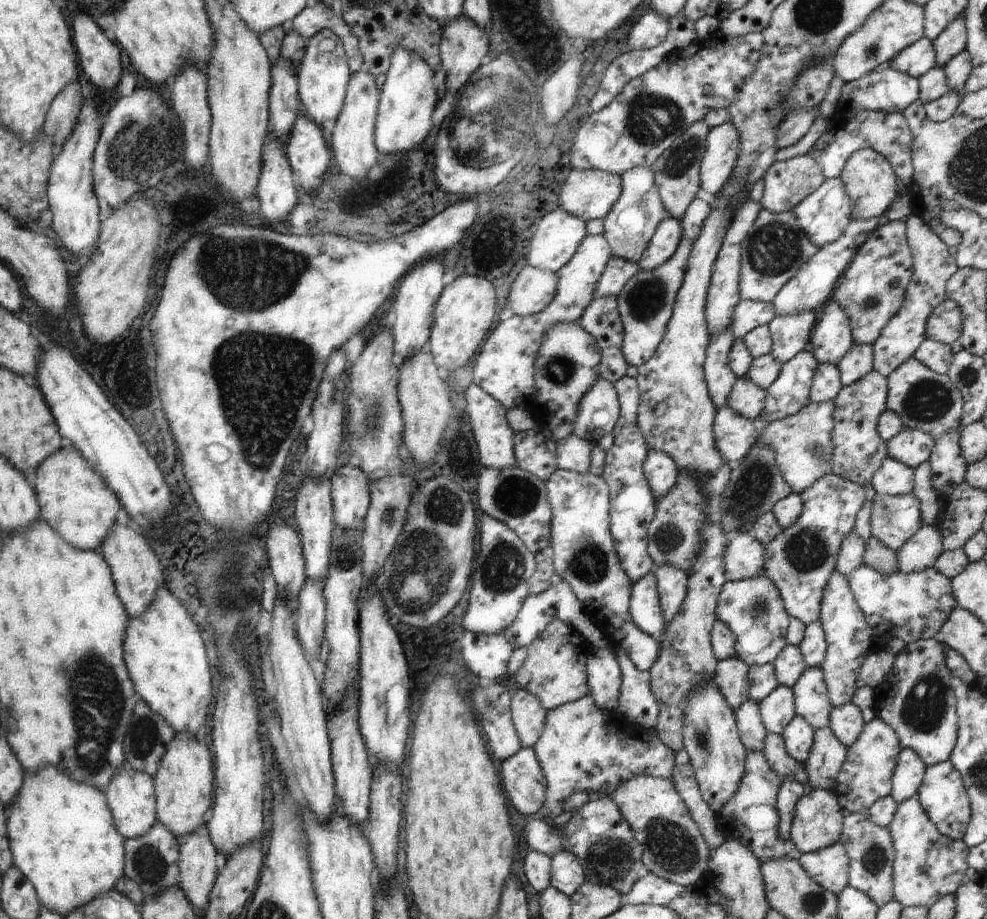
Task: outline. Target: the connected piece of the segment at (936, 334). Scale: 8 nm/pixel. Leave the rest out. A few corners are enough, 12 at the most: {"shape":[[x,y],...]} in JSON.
{"shape":[[947,298],[930,314],[927,338],[951,345],[962,334],[958,304]]}

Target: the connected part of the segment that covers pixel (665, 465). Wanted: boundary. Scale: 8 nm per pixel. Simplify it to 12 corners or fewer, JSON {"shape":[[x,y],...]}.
{"shape":[[649,450],[643,471],[656,499],[676,484],[676,464]]}

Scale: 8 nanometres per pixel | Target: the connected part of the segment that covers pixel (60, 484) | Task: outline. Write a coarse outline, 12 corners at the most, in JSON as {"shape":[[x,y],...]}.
{"shape":[[72,444],[31,483],[42,520],[98,551],[123,518],[116,494]]}

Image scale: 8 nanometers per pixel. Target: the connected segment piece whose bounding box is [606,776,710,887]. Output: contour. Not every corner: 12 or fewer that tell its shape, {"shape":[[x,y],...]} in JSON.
{"shape":[[636,776],[606,798],[678,887],[706,876],[708,845],[671,779]]}

